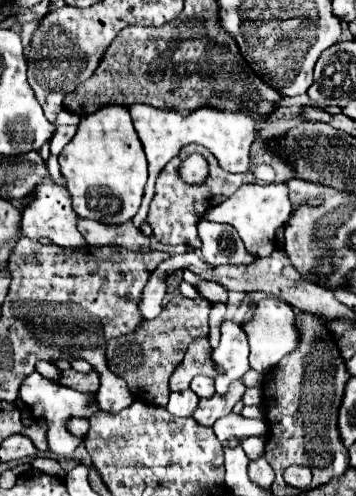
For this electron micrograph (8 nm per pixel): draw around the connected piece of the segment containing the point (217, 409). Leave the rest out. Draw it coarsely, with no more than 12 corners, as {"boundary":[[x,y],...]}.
{"boundary":[[234,380],[224,396],[200,400],[192,418],[202,426],[232,412],[246,390]]}

